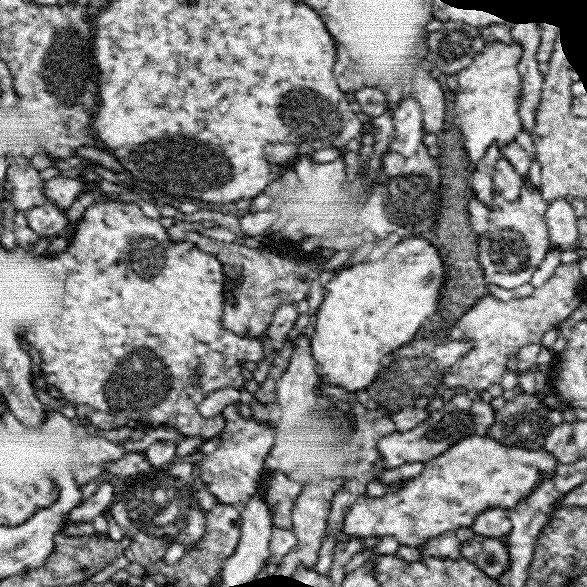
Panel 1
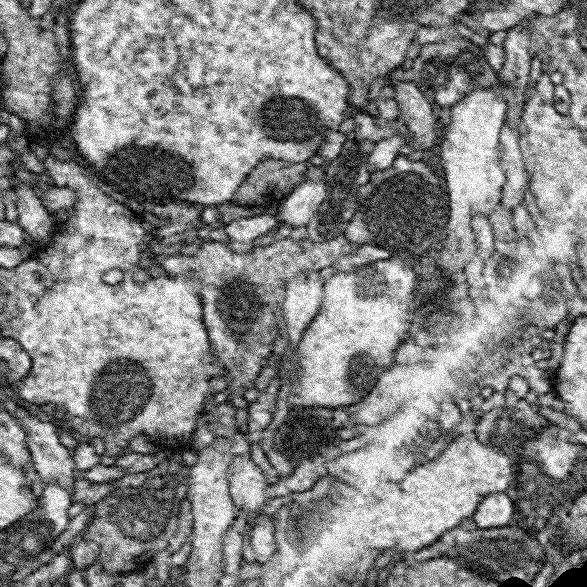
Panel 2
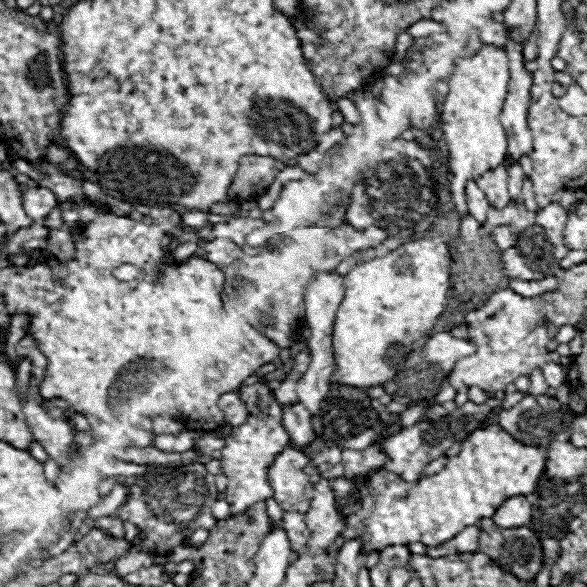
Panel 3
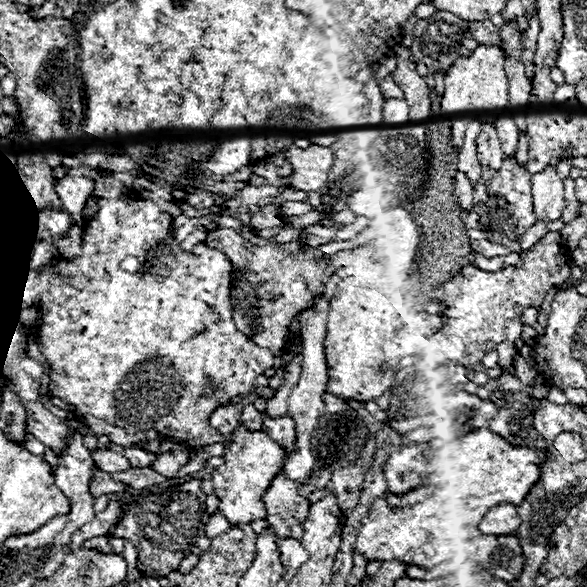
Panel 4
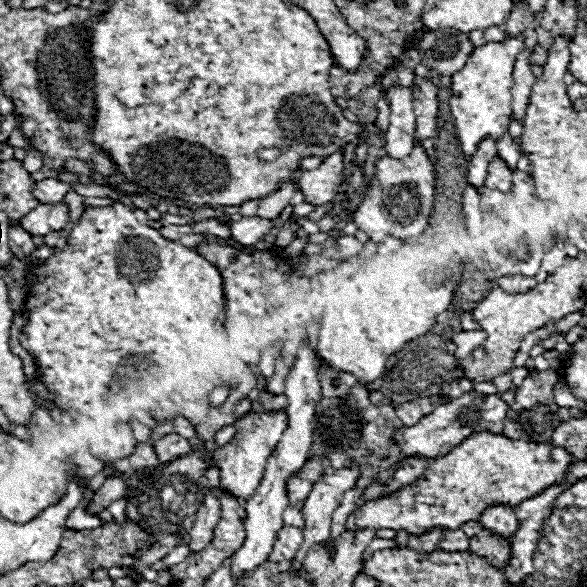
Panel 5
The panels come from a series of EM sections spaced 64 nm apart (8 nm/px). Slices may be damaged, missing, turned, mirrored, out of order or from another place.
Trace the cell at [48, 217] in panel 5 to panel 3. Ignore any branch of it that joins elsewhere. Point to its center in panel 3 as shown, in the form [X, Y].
[28, 238]

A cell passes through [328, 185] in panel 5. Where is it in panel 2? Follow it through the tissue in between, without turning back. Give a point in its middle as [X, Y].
[299, 207]

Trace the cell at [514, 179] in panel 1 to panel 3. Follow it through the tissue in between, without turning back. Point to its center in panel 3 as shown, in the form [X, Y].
[494, 183]

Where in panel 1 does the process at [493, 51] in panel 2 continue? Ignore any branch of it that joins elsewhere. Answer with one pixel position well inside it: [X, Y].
[496, 32]

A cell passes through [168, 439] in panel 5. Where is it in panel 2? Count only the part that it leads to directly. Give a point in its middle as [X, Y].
[133, 464]

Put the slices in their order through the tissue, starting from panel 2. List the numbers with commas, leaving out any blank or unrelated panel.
2, 3, 4, 1, 5

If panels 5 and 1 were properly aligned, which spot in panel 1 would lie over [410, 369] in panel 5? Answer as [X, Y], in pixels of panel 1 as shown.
[403, 373]

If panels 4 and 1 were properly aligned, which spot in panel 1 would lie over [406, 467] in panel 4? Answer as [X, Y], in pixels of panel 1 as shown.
[392, 454]

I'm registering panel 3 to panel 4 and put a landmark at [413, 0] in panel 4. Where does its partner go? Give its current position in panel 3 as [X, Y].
[403, 21]

